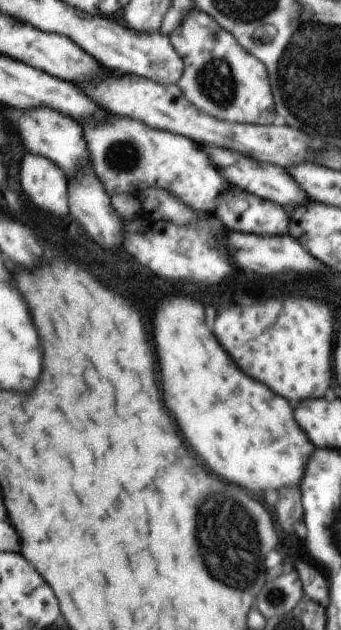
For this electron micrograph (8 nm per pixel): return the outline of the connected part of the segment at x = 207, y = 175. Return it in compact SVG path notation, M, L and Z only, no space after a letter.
M113 116L109 124L101 124L99 128L83 126L83 132L87 132L87 148L95 152L95 162L91 162L93 172L108 195L131 194L153 186L167 190L191 210L212 212L214 201L227 190L226 177L211 164L199 145L192 140L183 140L183 136L147 128L141 122L119 116Z

